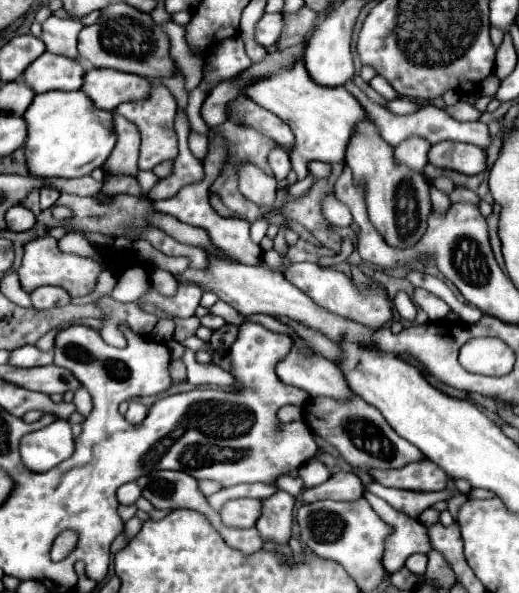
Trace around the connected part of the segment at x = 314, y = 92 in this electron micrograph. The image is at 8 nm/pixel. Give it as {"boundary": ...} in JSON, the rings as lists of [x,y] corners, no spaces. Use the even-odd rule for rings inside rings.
{"boundary":[[[302,57],[300,63],[296,63],[296,67],[288,67],[288,71],[272,75],[272,79],[260,79],[260,83],[252,83],[252,87],[248,87],[244,95],[254,103],[258,103],[260,107],[272,111],[292,129],[296,145],[290,151],[290,161],[292,169],[298,175],[298,181],[302,181],[308,175],[306,167],[308,161],[314,159],[324,163],[344,161],[346,145],[354,131],[354,123],[366,117],[362,105],[344,87],[324,87],[314,83],[304,67]]]}

